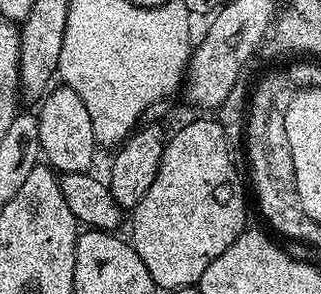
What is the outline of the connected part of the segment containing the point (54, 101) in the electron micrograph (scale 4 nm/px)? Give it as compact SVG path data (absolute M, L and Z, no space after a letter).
M59 84L45 94L37 114L40 127L38 147L45 164L59 174L91 172L90 164L94 161L96 142L92 131L92 119L88 116L80 95L76 95L76 91L72 91L68 86Z

